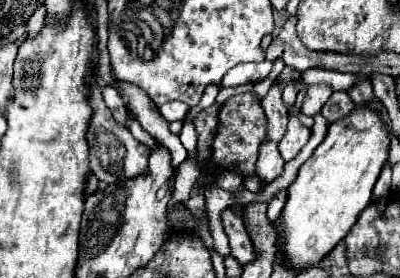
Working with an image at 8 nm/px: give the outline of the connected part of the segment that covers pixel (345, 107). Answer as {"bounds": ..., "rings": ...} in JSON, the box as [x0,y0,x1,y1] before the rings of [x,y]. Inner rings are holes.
{"bounds":[320,91,354,123],"rings":[[[335,91],[320,112],[328,122],[333,123],[347,116],[354,107],[347,92]]]}

